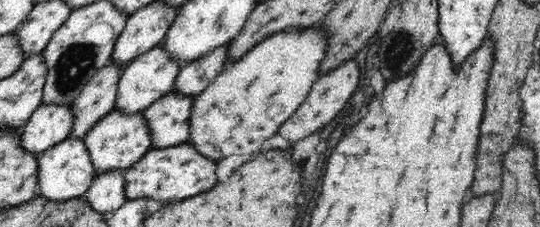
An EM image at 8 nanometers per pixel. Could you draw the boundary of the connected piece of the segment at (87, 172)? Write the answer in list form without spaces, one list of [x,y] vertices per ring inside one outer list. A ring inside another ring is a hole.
[[[70,136],[38,155],[38,163],[40,163],[38,194],[49,200],[70,200],[70,198],[85,195],[97,175],[94,163],[90,159],[88,146],[84,144],[82,137]]]

